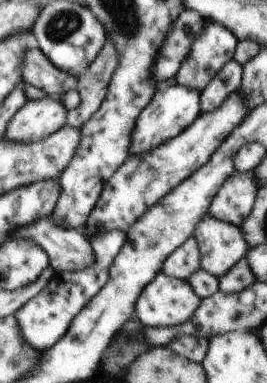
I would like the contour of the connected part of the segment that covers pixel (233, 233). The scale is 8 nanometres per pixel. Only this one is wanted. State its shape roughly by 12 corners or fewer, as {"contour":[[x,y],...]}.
{"contour":[[196,225],[201,269],[224,277],[249,250],[237,225]]}

